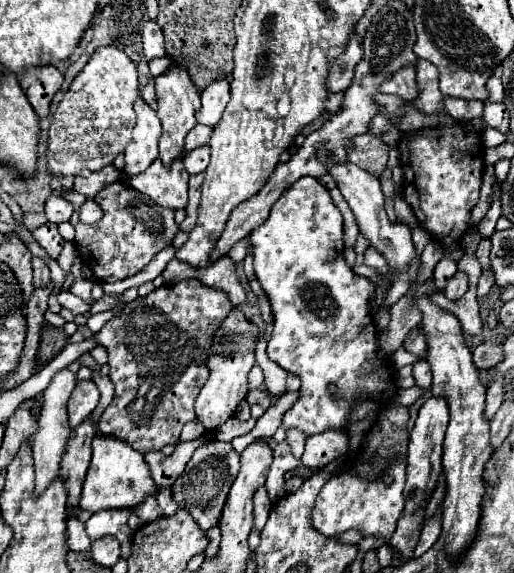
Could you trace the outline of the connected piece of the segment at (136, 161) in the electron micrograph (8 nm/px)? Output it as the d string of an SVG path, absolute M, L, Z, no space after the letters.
M140 94L134 102L134 112L136 112L136 126L132 132L132 140L124 152L126 154L124 170L128 174L144 172L158 158L158 138L162 132L162 124L154 108L150 108Z

